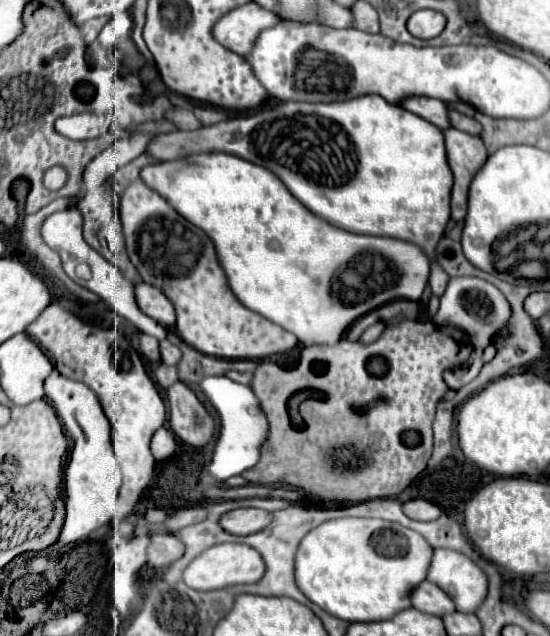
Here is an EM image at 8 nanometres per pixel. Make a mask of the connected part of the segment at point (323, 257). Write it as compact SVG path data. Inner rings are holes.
M198 153L180 161L146 165L140 179L160 193L192 225L200 227L216 245L218 259L228 275L230 289L252 311L294 333L304 345L336 345L344 331L368 311L394 301L420 301L430 275L430 261L420 247L390 239L356 235L328 225L312 215L266 167L256 167L246 159L228 153ZM350 263L350 289L340 283L340 297L334 289Z

